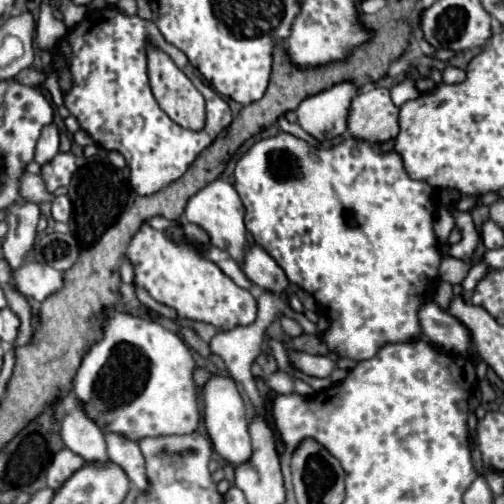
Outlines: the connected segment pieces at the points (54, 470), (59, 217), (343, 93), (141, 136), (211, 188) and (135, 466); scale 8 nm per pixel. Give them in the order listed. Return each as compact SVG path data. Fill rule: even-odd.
M70 449L58 451L56 457L54 457L54 461L52 461L52 465L50 465L50 469L48 469L48 473L46 473L46 483L48 483L48 487L54 489L54 491L58 491L60 485L62 485L68 477L72 477L78 469L82 469L84 465L86 465L84 459L78 457L78 455L74 455Z
M60 195L52 201L52 217L56 221L68 221L70 219L70 213L72 213L72 205L70 205L70 199L66 195Z
M342 81L340 85L332 85L330 89L306 97L296 109L300 127L318 141L344 135L348 129L350 105L356 95L358 85Z
M108 5L100 11L90 11L60 43L60 49L68 53L72 73L72 89L64 95L64 105L78 119L80 127L90 133L96 145L124 155L130 165L130 183L140 195L155 193L180 178L198 156L198 152L192 152L192 145L208 147L232 121L228 103L202 81L180 49L164 41L154 21L140 19L138 15L128 17ZM146 37L166 51L204 95L206 127L202 133L182 129L172 123L162 109L158 109L146 77Z
M212 181L208 183L204 189L200 189L194 197L190 197L188 205L186 205L186 213L184 213L188 223L194 223L198 227L202 227L210 239L212 245L216 247L224 247L228 251L228 255L242 265L244 263L244 253L246 253L246 227L244 227L244 205L236 193L236 189L226 183L226 181Z
M106 435L106 445L108 445L108 457L112 463L116 463L118 467L124 469L124 473L128 475L130 483L144 493L144 489L148 489L148 477L146 477L146 463L142 457L142 451L138 447L138 443L128 441L122 435Z

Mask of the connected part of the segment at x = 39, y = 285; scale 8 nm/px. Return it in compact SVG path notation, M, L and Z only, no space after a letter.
M26 263L12 275L12 285L18 293L42 303L46 297L64 287L64 273L50 265Z

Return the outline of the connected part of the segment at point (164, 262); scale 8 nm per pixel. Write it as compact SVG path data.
M146 223L130 241L128 259L136 265L136 285L144 287L158 303L176 309L182 319L212 323L220 329L250 325L256 319L256 301L250 291L238 287L214 263L206 261L196 245L174 243L164 231L156 231Z

